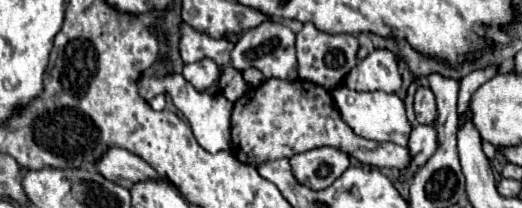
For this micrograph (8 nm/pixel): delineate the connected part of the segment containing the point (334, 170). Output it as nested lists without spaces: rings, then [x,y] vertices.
[[[314,148],[290,160],[296,178],[308,188],[326,188],[350,166],[350,156],[336,148]]]

